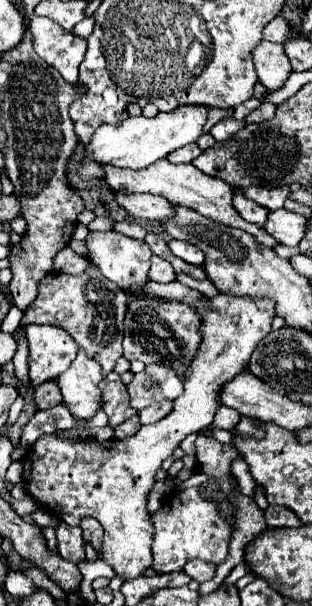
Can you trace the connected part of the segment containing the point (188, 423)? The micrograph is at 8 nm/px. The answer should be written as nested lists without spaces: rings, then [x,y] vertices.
[[[219,294],[209,300],[209,306],[211,306],[211,310],[197,308],[201,322],[203,322],[201,324],[203,340],[201,340],[201,346],[199,346],[195,360],[191,362],[191,370],[187,372],[185,390],[173,402],[175,406],[169,416],[165,416],[163,420],[159,420],[155,424],[141,426],[133,438],[107,440],[101,444],[95,440],[61,440],[55,434],[43,434],[33,444],[33,448],[29,450],[29,454],[23,462],[23,466],[25,466],[23,478],[25,478],[27,490],[41,506],[47,506],[53,514],[57,514],[69,526],[77,526],[79,520],[85,516],[93,516],[101,522],[101,526],[105,528],[105,540],[103,540],[101,548],[97,550],[97,554],[101,560],[105,560],[115,570],[115,574],[121,580],[135,580],[139,576],[145,576],[145,570],[153,562],[153,556],[151,556],[153,526],[151,526],[149,512],[147,512],[147,494],[155,484],[155,472],[161,468],[161,462],[173,454],[177,444],[187,434],[201,432],[203,428],[211,426],[213,416],[219,408],[219,402],[217,402],[219,388],[247,366],[249,356],[255,350],[255,346],[261,342],[261,338],[265,338],[269,334],[271,322],[275,316],[275,308],[273,308],[271,300],[251,300],[245,296]]]

